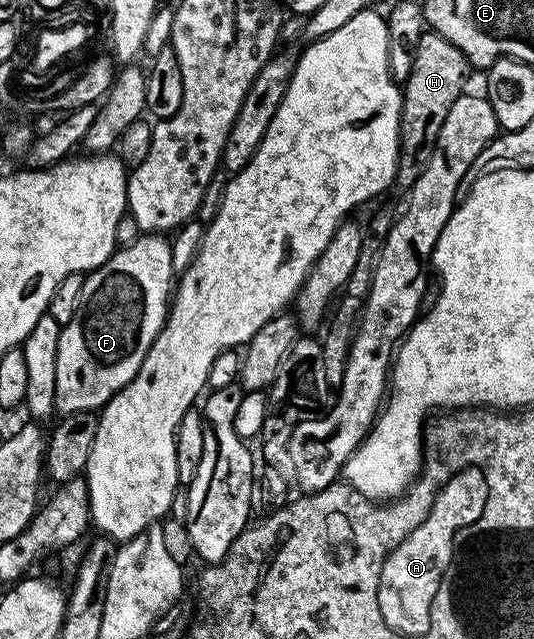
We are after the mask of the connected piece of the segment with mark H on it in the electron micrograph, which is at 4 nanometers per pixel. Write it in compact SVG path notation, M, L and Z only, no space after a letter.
M433 31L423 33L420 47L416 47L412 75L408 75L408 79L401 86L402 114L398 162L393 184L395 190L410 190L416 179L420 179L424 167L428 167L428 159L432 159L432 151L440 135L440 127L444 127L444 119L448 119L448 111L452 111L452 103L456 103L456 99L462 96L467 88L466 76L469 73L472 73L472 66L460 51L460 47L448 43L448 39L444 39L444 35L439 33Z

